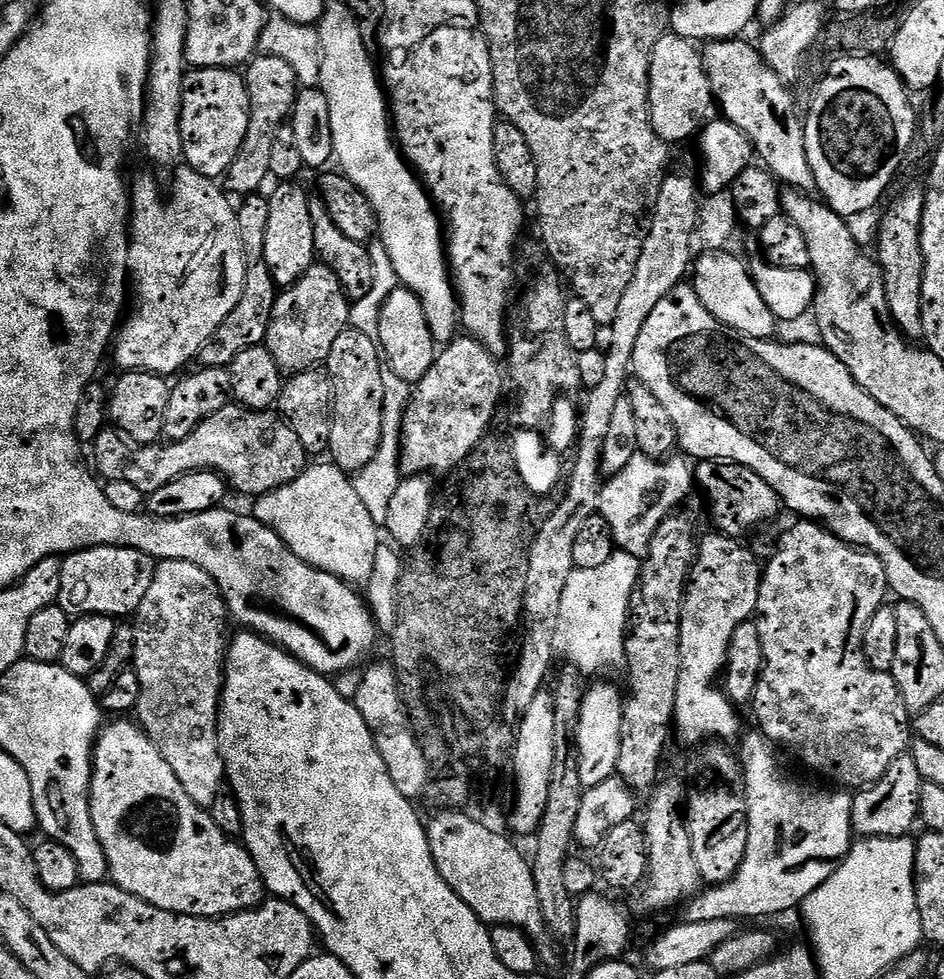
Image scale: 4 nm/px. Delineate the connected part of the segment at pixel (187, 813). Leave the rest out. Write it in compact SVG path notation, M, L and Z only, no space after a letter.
M128 718L117 720L120 720L117 724L110 725L109 723L100 732L99 739L95 744L95 755L92 758L91 800L94 830L97 832L98 840L100 840L102 848L105 850L108 862L107 875L110 877L111 883L117 884L122 890L126 890L146 902L150 902L150 906L158 906L158 910L166 910L174 914L186 914L187 916L201 918L219 918L221 916L231 916L234 912L245 912L251 908L259 908L266 899L266 889L258 866L251 854L248 853L247 848L244 847L243 843L229 838L216 825L211 811L199 808L190 798L190 794L186 794L186 790L182 790L182 782L178 782L177 776L174 775L174 770L170 770L170 765L166 762L166 758L162 758L158 746L154 746L151 738L144 735L144 729L140 727L139 723L133 722L131 719L128 721Z

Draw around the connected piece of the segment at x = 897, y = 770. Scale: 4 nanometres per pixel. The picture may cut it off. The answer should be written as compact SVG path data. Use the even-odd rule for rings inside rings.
M905 754L896 759L878 778L878 782L859 789L852 796L852 830L857 837L898 838L908 836L912 827L917 827L920 814L920 775L918 766L914 766L911 754Z

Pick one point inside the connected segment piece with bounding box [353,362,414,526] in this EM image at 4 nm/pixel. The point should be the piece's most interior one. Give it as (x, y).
(376, 484)

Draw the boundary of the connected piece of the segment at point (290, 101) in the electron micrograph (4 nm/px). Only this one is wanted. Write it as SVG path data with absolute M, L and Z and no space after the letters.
M260 54L247 65L246 83L248 97L250 98L250 126L244 139L242 150L238 150L238 158L230 166L227 176L223 177L222 184L233 197L247 198L261 191L260 187L268 180L268 171L272 168L272 143L280 132L280 127L285 127L286 121L291 117L292 107L296 104L298 83L293 66L280 57Z

